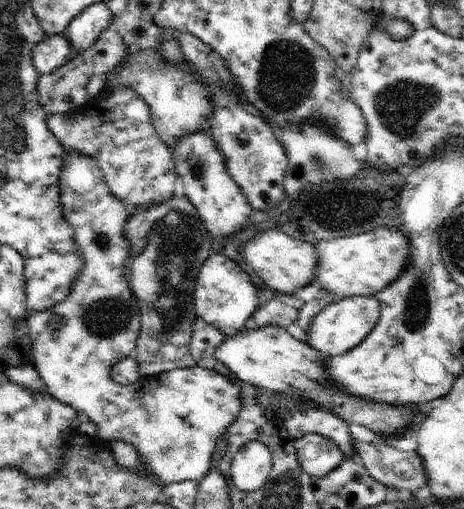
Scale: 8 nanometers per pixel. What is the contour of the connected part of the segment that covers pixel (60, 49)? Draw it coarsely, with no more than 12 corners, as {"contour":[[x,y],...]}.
{"contour":[[47,36],[32,49],[39,76],[69,63],[76,54],[66,36]]}

